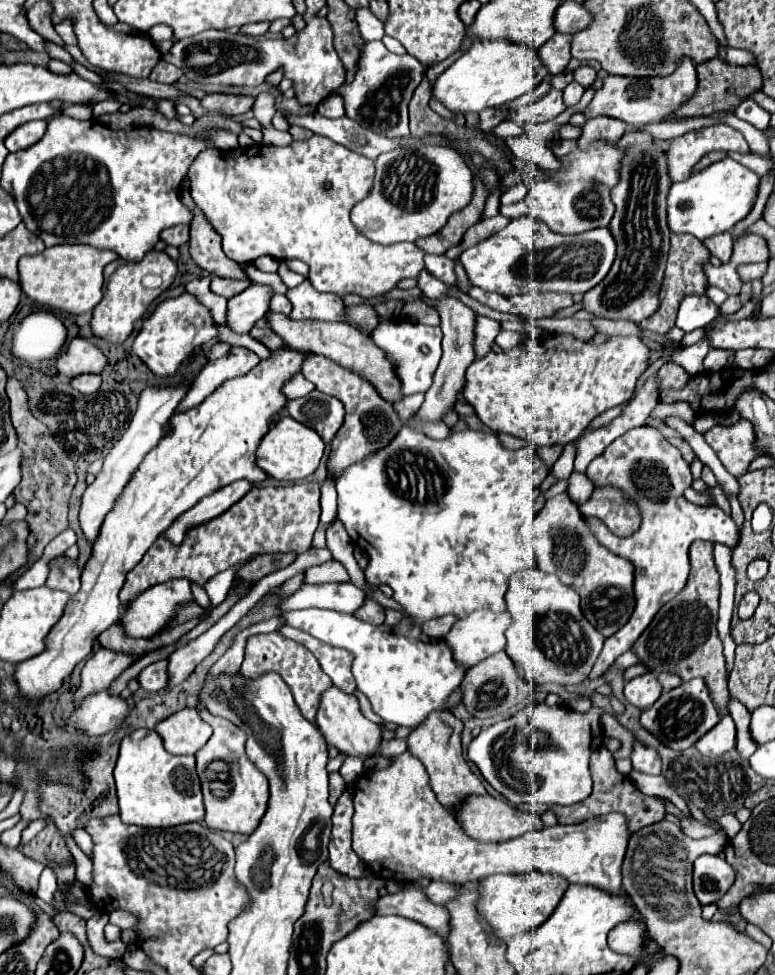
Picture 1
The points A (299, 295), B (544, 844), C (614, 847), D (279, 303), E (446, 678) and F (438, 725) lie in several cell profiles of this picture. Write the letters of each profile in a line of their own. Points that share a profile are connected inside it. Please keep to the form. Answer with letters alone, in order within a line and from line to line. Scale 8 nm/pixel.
A
B C
D
E
F

